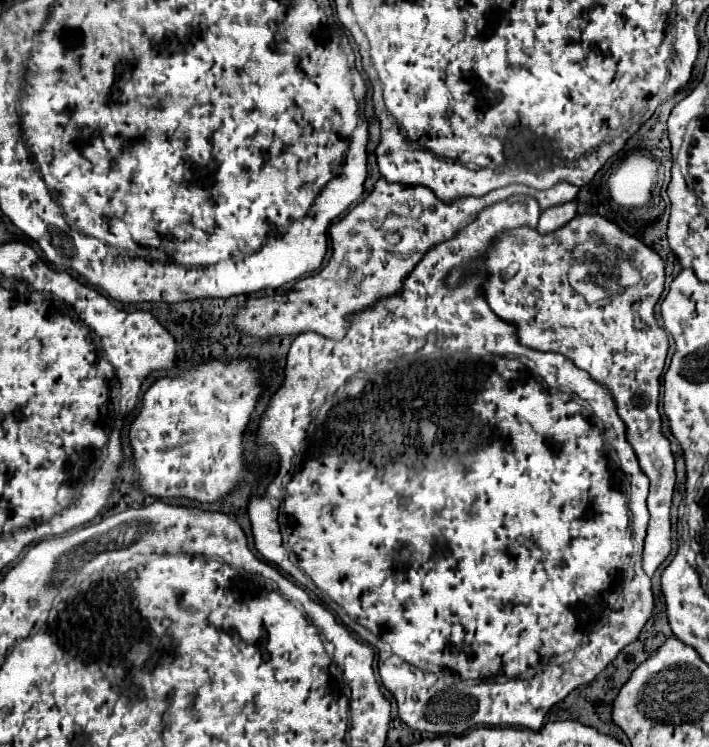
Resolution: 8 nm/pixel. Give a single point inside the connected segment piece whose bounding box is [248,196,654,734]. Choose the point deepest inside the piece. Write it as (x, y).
(465, 511)

